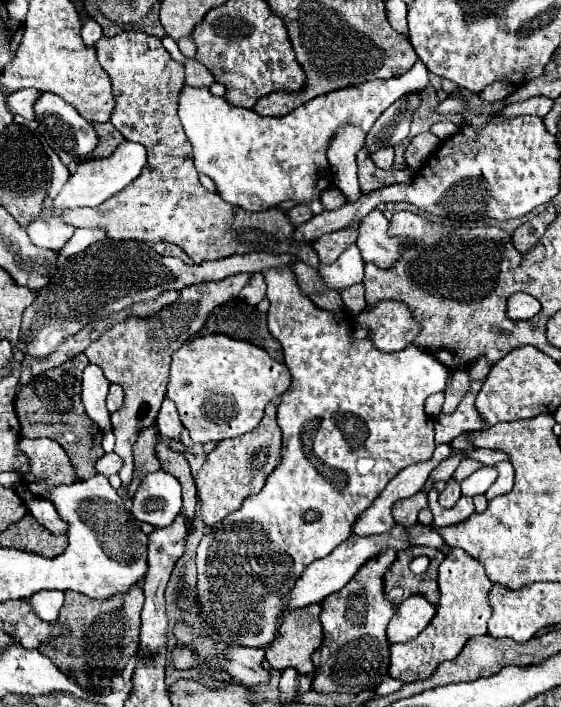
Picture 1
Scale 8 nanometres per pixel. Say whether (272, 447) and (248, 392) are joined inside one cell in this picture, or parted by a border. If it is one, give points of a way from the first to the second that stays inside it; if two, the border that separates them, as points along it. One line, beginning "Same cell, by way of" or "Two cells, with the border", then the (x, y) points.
Two cells, with the border (218, 442), (230, 438), (239, 438), (244, 434), (252, 432), (262, 421), (266, 406), (270, 402), (277, 402)

